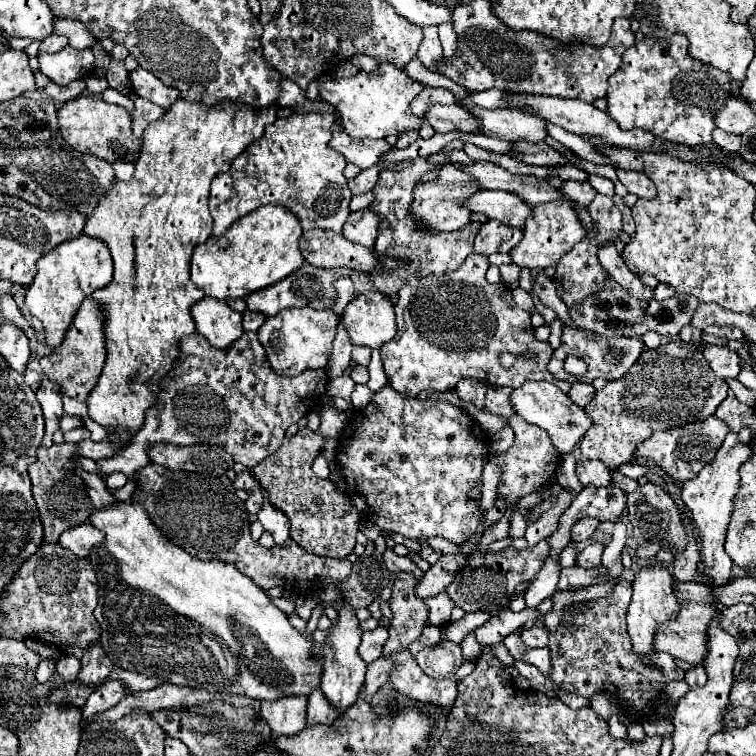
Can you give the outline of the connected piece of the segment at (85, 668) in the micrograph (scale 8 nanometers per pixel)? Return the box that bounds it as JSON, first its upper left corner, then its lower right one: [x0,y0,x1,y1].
[78,644,112,686]

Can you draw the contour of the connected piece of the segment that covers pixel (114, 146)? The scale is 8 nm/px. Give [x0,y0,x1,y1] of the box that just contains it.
[58,96,140,162]

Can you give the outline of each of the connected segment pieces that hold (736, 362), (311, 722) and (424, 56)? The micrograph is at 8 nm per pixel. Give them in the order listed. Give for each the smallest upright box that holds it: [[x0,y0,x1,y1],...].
[[698,344,742,380],[306,690,338,726],[416,26,442,70]]

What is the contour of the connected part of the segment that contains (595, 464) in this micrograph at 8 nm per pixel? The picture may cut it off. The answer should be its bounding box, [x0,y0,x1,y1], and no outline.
[576,460,610,486]

